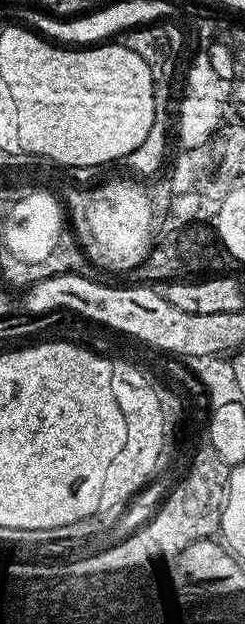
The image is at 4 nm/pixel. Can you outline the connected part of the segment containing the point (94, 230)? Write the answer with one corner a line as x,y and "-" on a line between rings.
114,179
111,183
102,183
99,187
90,187
85,191
82,187
70,187
64,195
64,207
68,212
68,223
72,228
79,247
86,254
86,258
95,267
106,271
133,272
134,268
142,266
148,257
150,248
156,242
154,235
154,209
156,199
142,183
133,183
130,179

